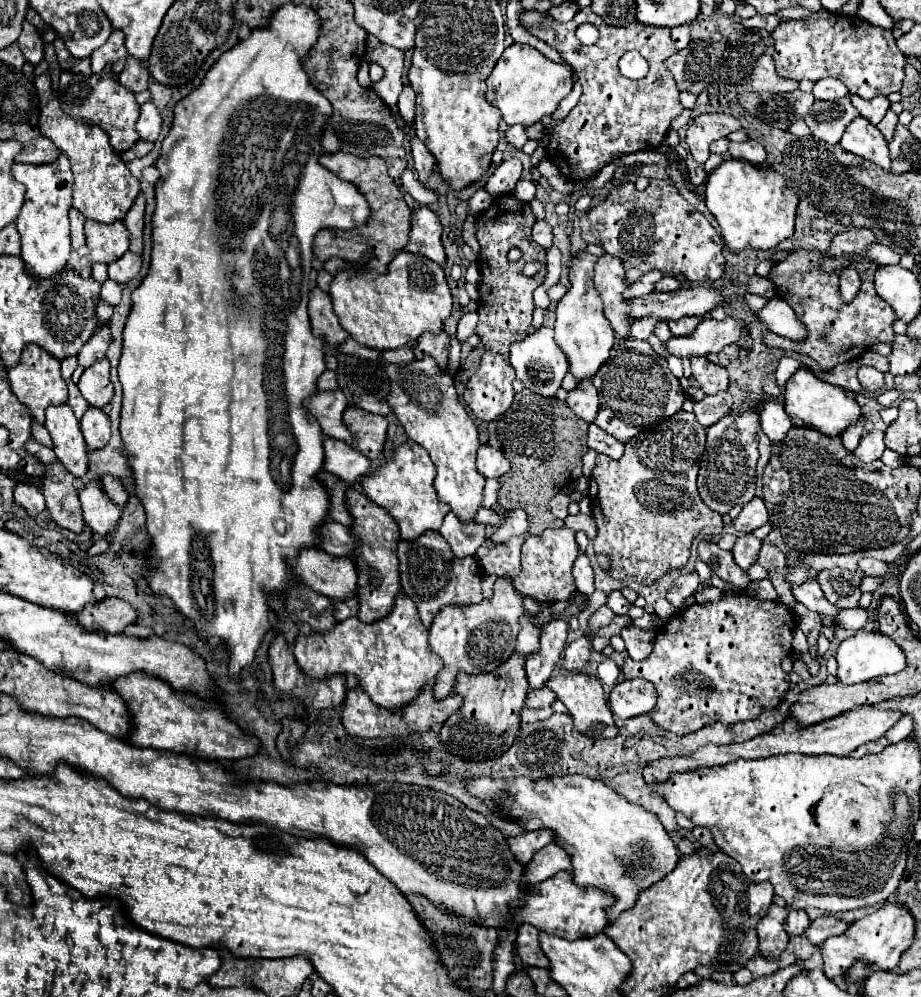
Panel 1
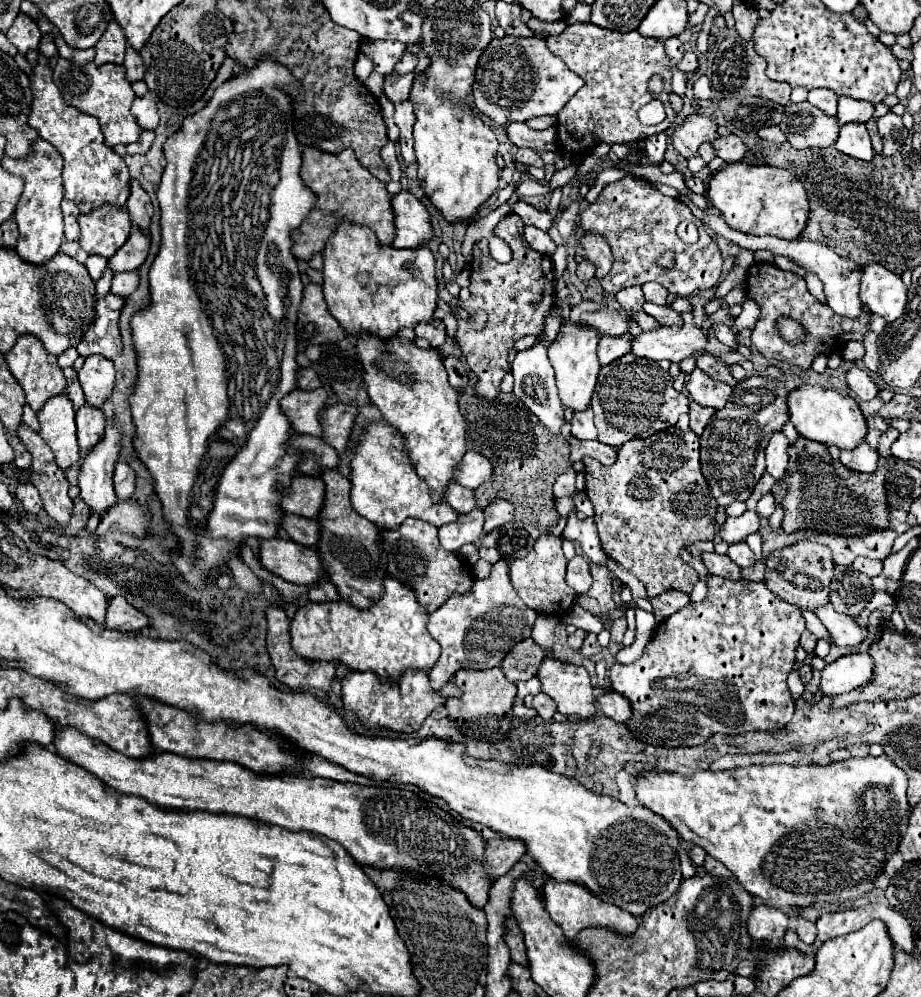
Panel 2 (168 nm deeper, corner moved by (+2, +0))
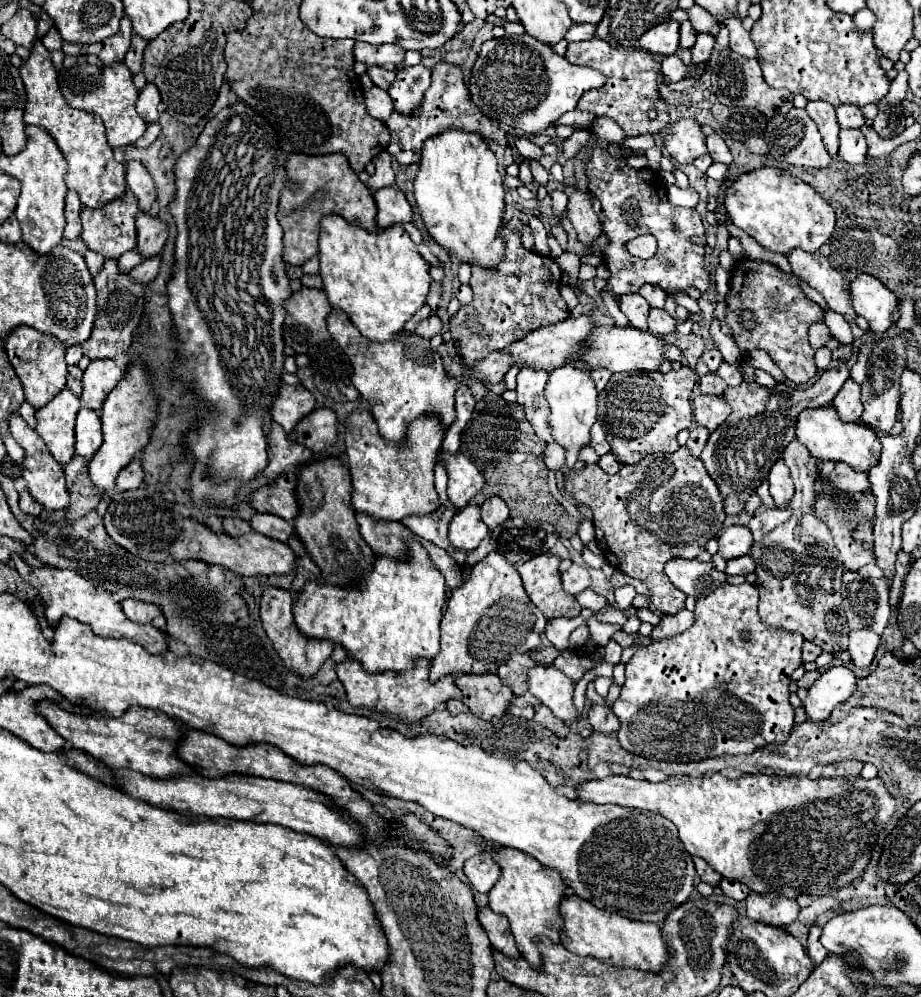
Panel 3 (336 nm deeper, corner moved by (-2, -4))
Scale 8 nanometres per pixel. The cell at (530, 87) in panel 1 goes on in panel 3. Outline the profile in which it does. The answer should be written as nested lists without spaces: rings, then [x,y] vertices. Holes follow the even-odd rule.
[[[524,34],[502,36],[482,44],[468,82],[472,102],[496,122],[504,122],[526,134],[540,134],[564,112],[574,110],[586,90],[600,88],[606,78],[594,68],[574,66],[564,56],[552,52],[548,44]]]

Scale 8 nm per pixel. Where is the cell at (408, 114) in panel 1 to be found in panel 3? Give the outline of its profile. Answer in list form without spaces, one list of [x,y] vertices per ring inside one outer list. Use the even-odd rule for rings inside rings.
[[[368,66],[368,74],[370,74],[372,82],[382,90],[388,90],[392,86],[392,80],[396,80],[396,72],[388,72],[380,66]]]

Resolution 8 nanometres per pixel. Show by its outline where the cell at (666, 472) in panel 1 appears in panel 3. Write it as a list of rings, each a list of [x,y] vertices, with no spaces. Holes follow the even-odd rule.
[[[686,446],[672,452],[672,456],[644,456],[638,464],[624,464],[620,472],[606,474],[598,464],[586,464],[580,472],[572,472],[572,494],[578,502],[584,502],[594,512],[596,544],[606,560],[624,574],[638,578],[650,590],[652,604],[666,612],[676,614],[684,608],[686,594],[678,590],[664,574],[664,564],[674,558],[696,558],[706,550],[706,542],[716,538],[724,524],[724,500],[716,488],[716,482],[708,476],[700,458],[692,456]]]

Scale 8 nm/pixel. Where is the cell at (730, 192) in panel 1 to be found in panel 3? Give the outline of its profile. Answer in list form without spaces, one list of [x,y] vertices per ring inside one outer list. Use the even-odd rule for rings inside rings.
[[[758,168],[758,170],[742,174],[738,180],[734,180],[726,188],[724,206],[726,206],[732,222],[738,228],[748,232],[766,250],[780,252],[780,254],[788,254],[788,250],[792,250],[792,248],[802,248],[806,252],[816,252],[830,238],[830,234],[834,230],[834,222],[836,222],[832,206],[820,194],[816,194],[816,190],[812,186],[804,184],[794,174],[782,172],[778,168]]]

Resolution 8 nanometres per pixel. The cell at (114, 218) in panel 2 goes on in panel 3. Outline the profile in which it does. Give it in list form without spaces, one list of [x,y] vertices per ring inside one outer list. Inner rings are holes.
[[[126,192],[124,198],[112,200],[110,204],[90,210],[90,208],[82,208],[80,218],[82,218],[82,240],[86,242],[86,246],[94,252],[100,252],[106,260],[114,260],[120,258],[124,252],[134,250],[136,248],[136,212],[138,212],[138,202],[132,196],[132,192]]]

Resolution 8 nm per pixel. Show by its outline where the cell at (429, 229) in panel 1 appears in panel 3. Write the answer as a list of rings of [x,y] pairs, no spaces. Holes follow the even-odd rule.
[[[390,186],[390,188],[382,188],[374,192],[374,200],[378,206],[376,222],[382,230],[394,224],[414,222],[414,210],[398,186]]]

